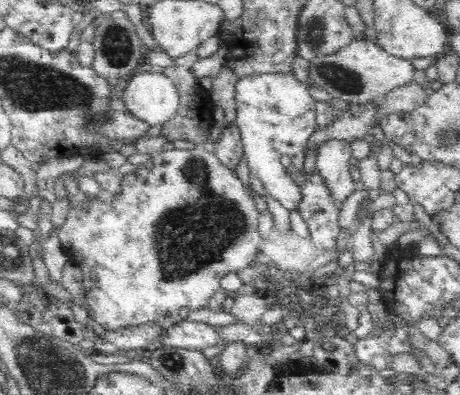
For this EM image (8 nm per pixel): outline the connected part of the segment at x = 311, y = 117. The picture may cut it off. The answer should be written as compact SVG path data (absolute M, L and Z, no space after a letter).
M262 74L240 79L236 86L236 125L241 132L246 164L261 180L266 193L288 210L297 210L304 200L302 187L288 174L288 163L300 172L307 154L306 143L318 129L317 104L307 84L292 75Z

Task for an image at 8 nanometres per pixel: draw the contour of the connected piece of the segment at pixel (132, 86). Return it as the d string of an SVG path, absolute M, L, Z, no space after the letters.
M137 71L128 81L121 99L132 116L153 127L168 122L176 114L179 92L164 72Z

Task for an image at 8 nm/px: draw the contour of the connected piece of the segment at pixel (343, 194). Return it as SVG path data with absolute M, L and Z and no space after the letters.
M328 140L322 143L317 152L317 172L322 177L332 202L338 207L344 206L344 202L348 202L350 194L356 190L354 178L350 174L353 161L350 142Z

